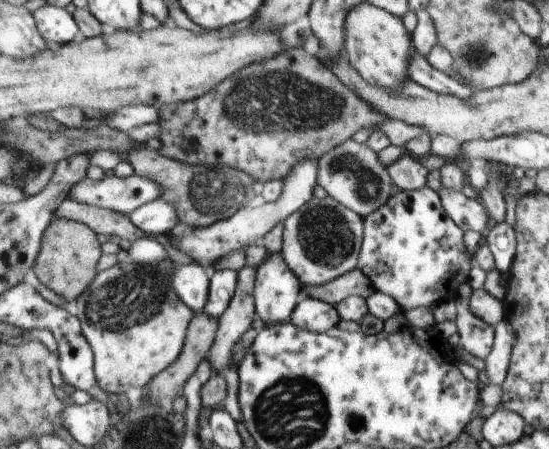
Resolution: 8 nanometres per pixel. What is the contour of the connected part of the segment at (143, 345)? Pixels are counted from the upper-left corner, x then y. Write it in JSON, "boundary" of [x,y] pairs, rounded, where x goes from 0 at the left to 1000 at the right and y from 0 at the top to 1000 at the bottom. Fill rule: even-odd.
{"boundary":[[[239,577],[213,584],[180,606],[162,644],[142,666],[138,704],[148,713],[157,755],[169,775],[175,840],[189,871],[219,878],[240,862],[266,862],[284,835],[293,833],[332,791],[344,724],[357,695],[324,661],[311,637],[308,617],[317,590],[321,586],[313,577],[302,577],[291,590],[251,590]]]}

